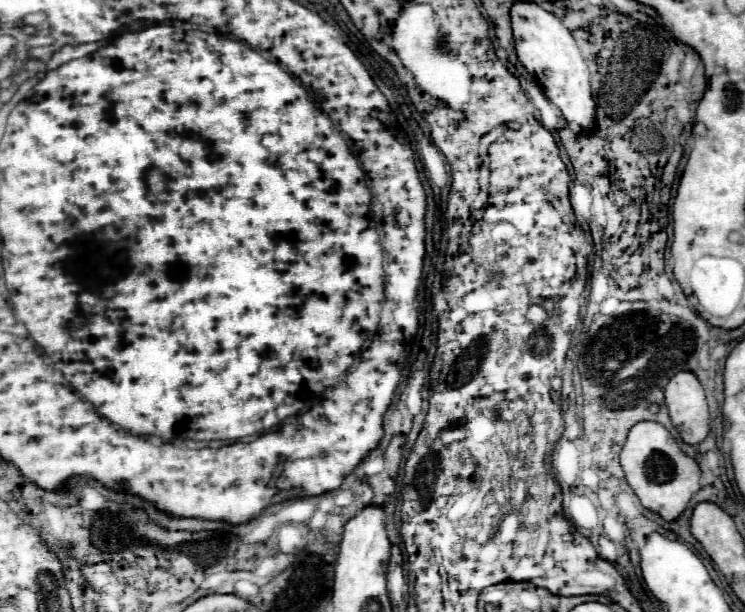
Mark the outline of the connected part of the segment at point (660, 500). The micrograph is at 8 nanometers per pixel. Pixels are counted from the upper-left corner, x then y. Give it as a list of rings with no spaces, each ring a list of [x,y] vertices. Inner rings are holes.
[[[638,422],[632,426],[628,440],[620,452],[620,462],[628,484],[638,494],[640,502],[658,512],[664,520],[676,520],[688,506],[690,498],[702,488],[700,466],[686,456],[672,434],[658,422]]]

